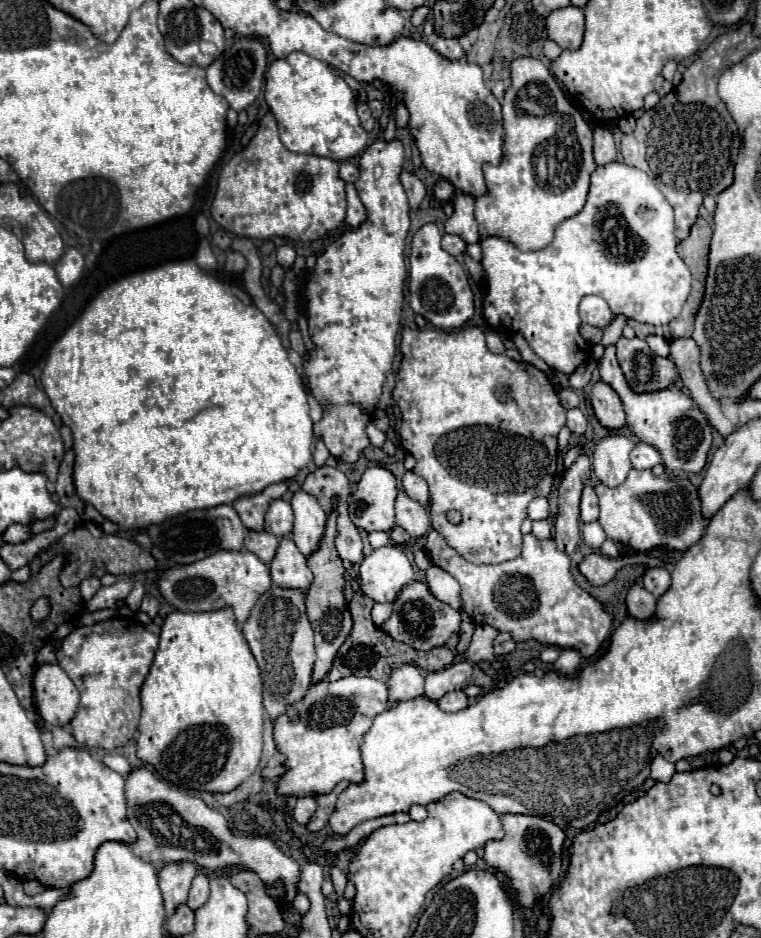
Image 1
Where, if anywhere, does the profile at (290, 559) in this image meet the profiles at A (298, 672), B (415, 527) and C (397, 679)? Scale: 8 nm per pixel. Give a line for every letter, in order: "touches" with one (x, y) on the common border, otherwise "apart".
A: touches (289, 587)
B: apart
C: apart

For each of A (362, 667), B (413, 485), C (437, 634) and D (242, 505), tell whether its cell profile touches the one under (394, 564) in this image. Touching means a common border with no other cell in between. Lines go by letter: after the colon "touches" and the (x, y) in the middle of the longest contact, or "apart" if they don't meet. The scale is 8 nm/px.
A: touches (369, 596)
B: apart
C: touches (401, 589)
D: apart

